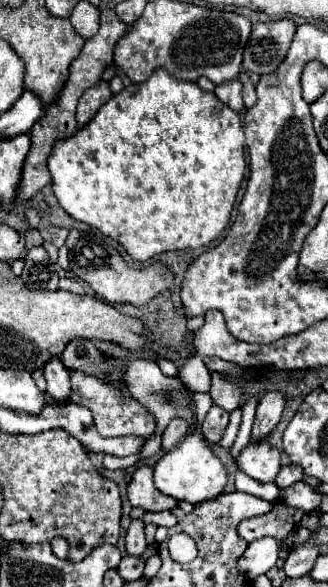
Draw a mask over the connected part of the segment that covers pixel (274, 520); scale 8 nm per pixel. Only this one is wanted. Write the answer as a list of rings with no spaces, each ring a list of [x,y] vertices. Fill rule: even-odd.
[[[283,502],[275,504],[271,512],[257,516],[257,518],[247,518],[239,524],[239,536],[247,542],[271,536],[275,540],[283,542],[291,534],[295,532],[295,520],[293,520],[295,510]]]

